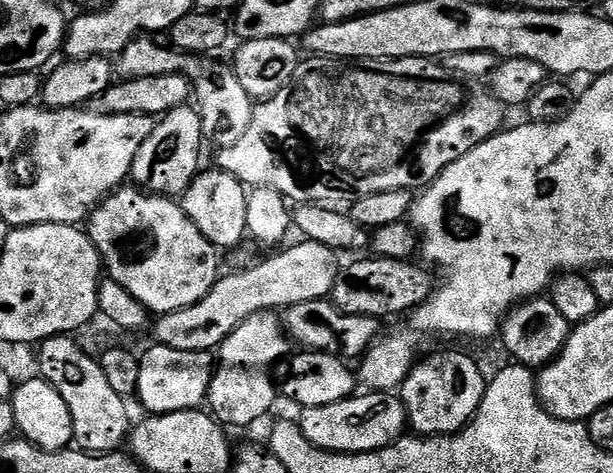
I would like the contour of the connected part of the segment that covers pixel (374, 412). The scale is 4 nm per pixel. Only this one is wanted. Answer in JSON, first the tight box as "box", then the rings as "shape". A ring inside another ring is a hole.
{"box":[299,390,407,452],"shape":[[[372,390],[362,394],[354,394],[343,402],[335,402],[331,406],[315,406],[314,408],[300,409],[299,423],[301,432],[315,447],[328,452],[374,452],[380,448],[386,448],[388,444],[394,444],[401,439],[407,428],[405,419],[405,407],[400,395],[393,392],[375,392]]]}

